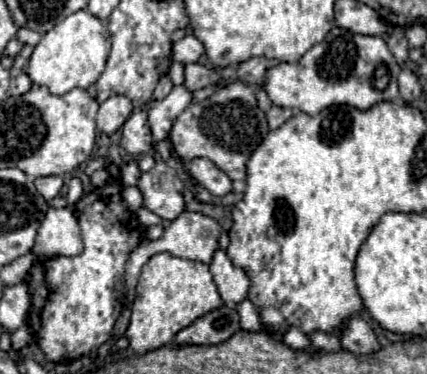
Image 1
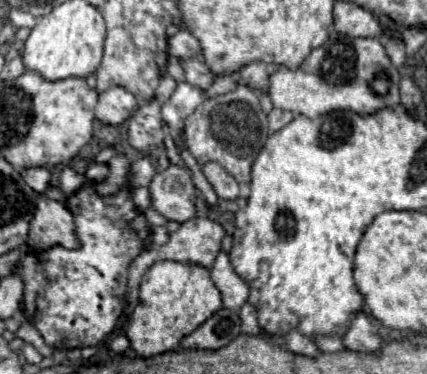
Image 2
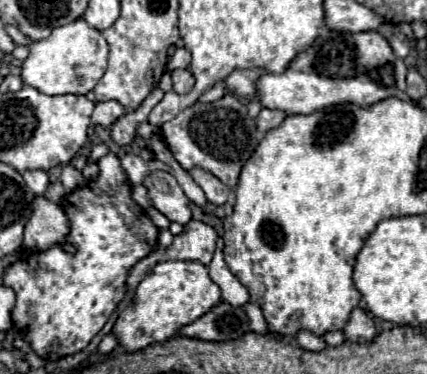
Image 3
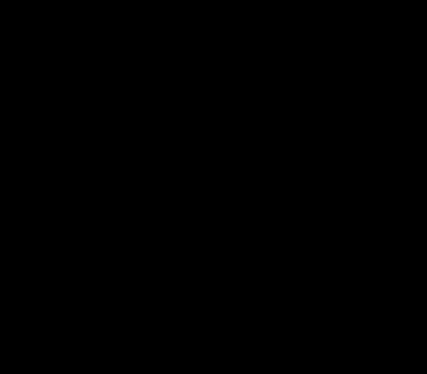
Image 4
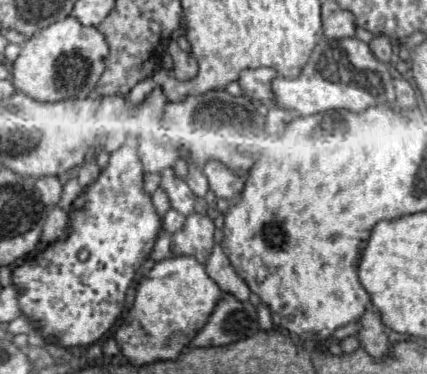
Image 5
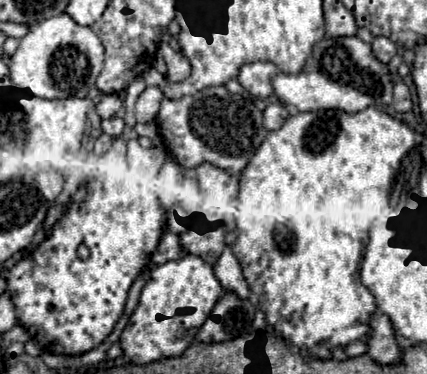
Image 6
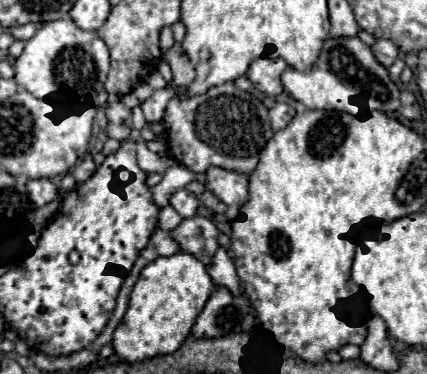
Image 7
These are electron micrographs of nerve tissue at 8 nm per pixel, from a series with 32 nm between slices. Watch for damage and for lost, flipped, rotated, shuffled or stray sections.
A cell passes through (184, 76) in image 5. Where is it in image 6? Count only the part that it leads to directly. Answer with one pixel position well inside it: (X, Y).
(178, 68)

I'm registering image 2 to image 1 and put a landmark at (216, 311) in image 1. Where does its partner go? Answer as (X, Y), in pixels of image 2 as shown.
(218, 317)

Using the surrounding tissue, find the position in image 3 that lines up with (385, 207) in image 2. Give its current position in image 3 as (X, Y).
(394, 210)

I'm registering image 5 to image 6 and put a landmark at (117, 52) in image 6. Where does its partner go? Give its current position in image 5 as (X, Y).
(123, 51)

